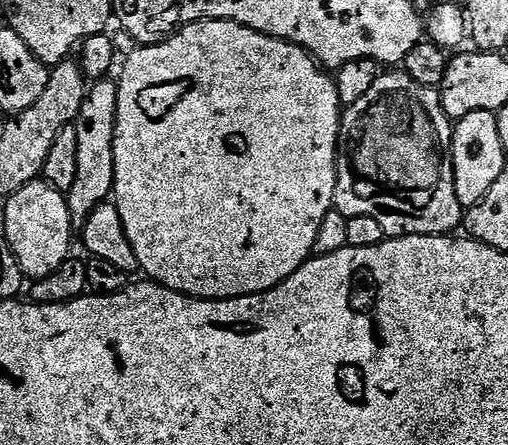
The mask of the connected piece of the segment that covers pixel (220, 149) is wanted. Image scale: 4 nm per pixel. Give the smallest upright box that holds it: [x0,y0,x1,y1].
[113,20,344,300]

